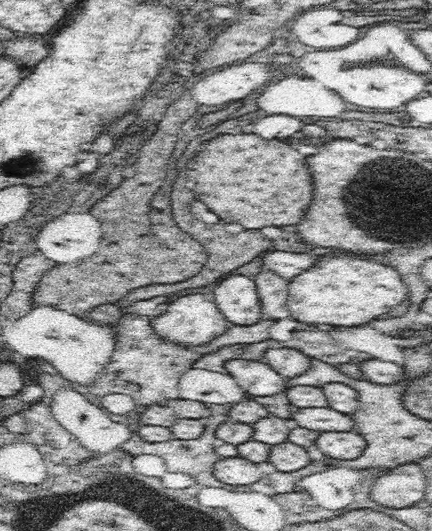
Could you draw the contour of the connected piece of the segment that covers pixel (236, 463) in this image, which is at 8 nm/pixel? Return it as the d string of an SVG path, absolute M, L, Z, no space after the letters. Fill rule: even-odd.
M223 458L213 466L213 474L218 481L228 485L250 485L264 474L255 462L245 458Z

